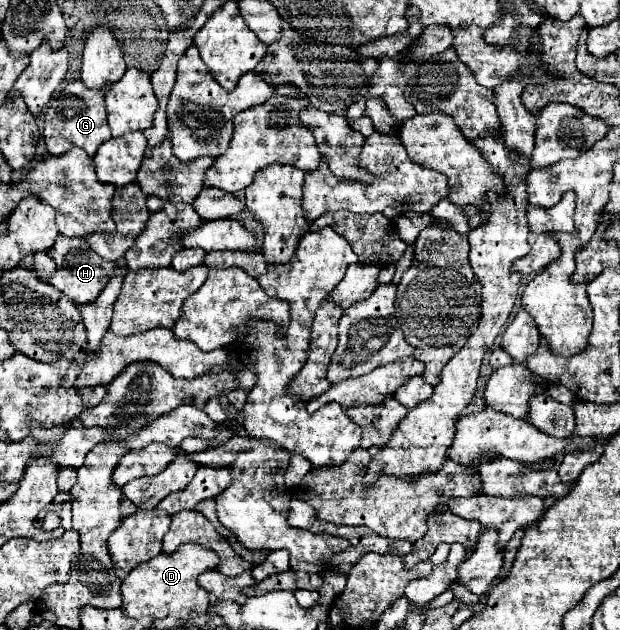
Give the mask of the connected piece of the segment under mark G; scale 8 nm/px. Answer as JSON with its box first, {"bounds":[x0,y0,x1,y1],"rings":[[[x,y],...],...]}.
{"bounds":[44,80,112,156],"rings":[[[82,80],[68,82],[44,112],[44,142],[48,152],[54,156],[60,156],[74,146],[80,146],[88,152],[88,156],[94,156],[98,146],[110,138],[112,134],[106,122],[104,92],[100,88],[86,88]]]}

